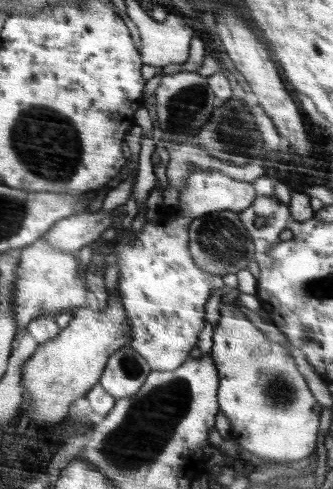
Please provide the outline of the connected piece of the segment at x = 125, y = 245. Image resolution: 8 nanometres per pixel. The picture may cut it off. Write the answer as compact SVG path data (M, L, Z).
M216 170L193 171L192 175L186 176L184 185L178 191L177 206L161 207L160 217L155 223L147 221L133 240L123 239L112 248L113 254L117 256L116 264L119 268L118 294L123 300L125 313L128 313L129 325L132 326L133 340L130 346L145 360L151 370L157 372L174 371L191 358L191 352L197 345L201 329L204 328L207 319L210 296L219 290L219 286L223 286L222 276L208 273L193 260L188 236L192 220L219 210L240 213L257 197L252 183L236 181L233 177Z

